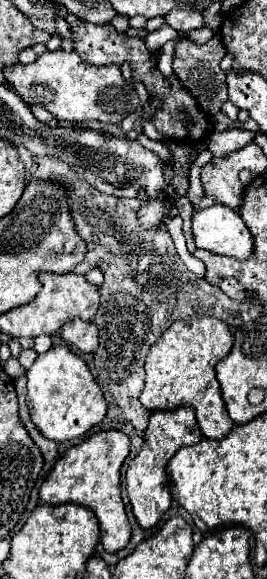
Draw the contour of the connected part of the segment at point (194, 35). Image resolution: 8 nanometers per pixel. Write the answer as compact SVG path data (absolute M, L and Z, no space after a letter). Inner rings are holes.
M201 27L201 29L195 29L195 31L189 31L186 35L186 39L195 41L197 44L203 44L205 41L209 41L215 33L209 29L209 27Z

